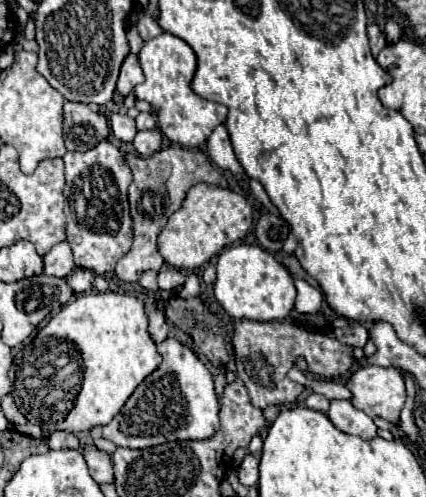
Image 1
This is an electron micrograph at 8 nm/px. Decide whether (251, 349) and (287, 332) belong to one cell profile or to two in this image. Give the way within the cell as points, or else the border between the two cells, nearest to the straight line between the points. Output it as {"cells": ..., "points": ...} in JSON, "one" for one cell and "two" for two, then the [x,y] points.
{"cells":"one","points":[[269,341]]}

